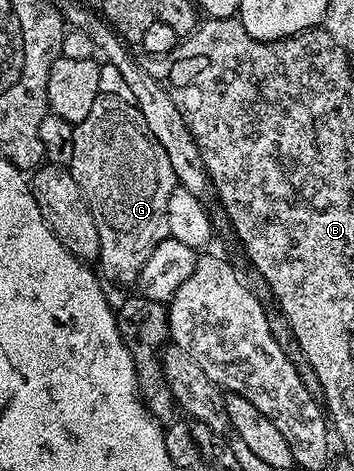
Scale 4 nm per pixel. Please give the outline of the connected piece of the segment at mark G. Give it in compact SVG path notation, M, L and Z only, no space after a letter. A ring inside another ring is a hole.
M101 94L97 102L93 102L93 110L89 110L85 122L75 125L69 171L77 186L81 186L83 197L93 214L93 222L97 222L97 234L101 238L97 268L102 279L112 280L115 284L134 285L145 262L149 262L149 254L153 254L156 246L171 235L167 207L169 194L177 187L177 181L173 166L169 166L169 154L161 150L149 126L145 126L145 118L141 118L132 101Z

